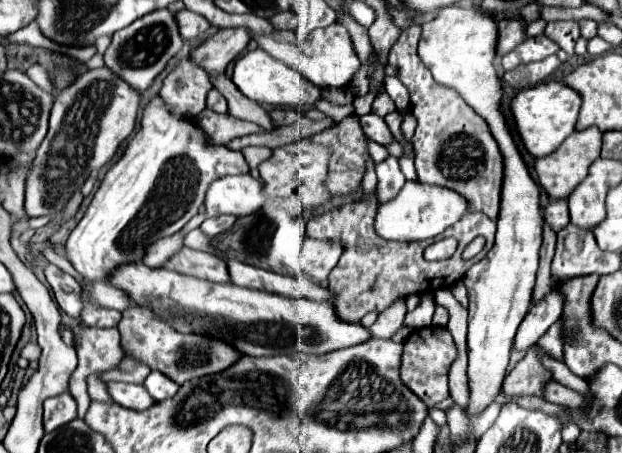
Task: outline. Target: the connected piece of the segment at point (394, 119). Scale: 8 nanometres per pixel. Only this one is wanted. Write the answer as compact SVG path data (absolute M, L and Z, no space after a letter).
M391 112L385 116L385 122L389 126L389 130L393 132L393 136L403 144L403 136L401 136L401 122L403 122L403 116L399 112Z

